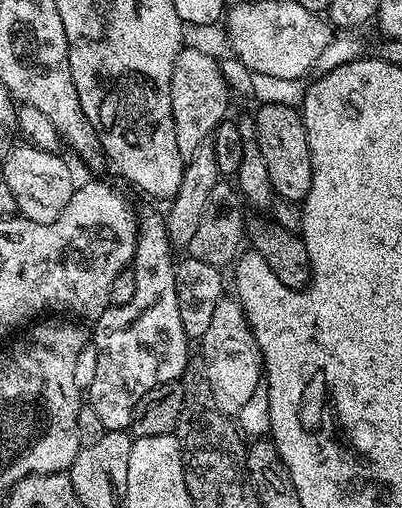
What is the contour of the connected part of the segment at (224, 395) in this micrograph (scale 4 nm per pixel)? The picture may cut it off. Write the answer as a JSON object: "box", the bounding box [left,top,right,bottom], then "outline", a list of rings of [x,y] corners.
{"box":[199,297,263,417],"outline":[[[223,297],[216,303],[207,331],[199,339],[199,345],[202,359],[200,362],[211,385],[211,393],[215,393],[219,409],[224,415],[237,417],[243,405],[250,400],[255,387],[263,379],[261,350],[237,300]]]}

